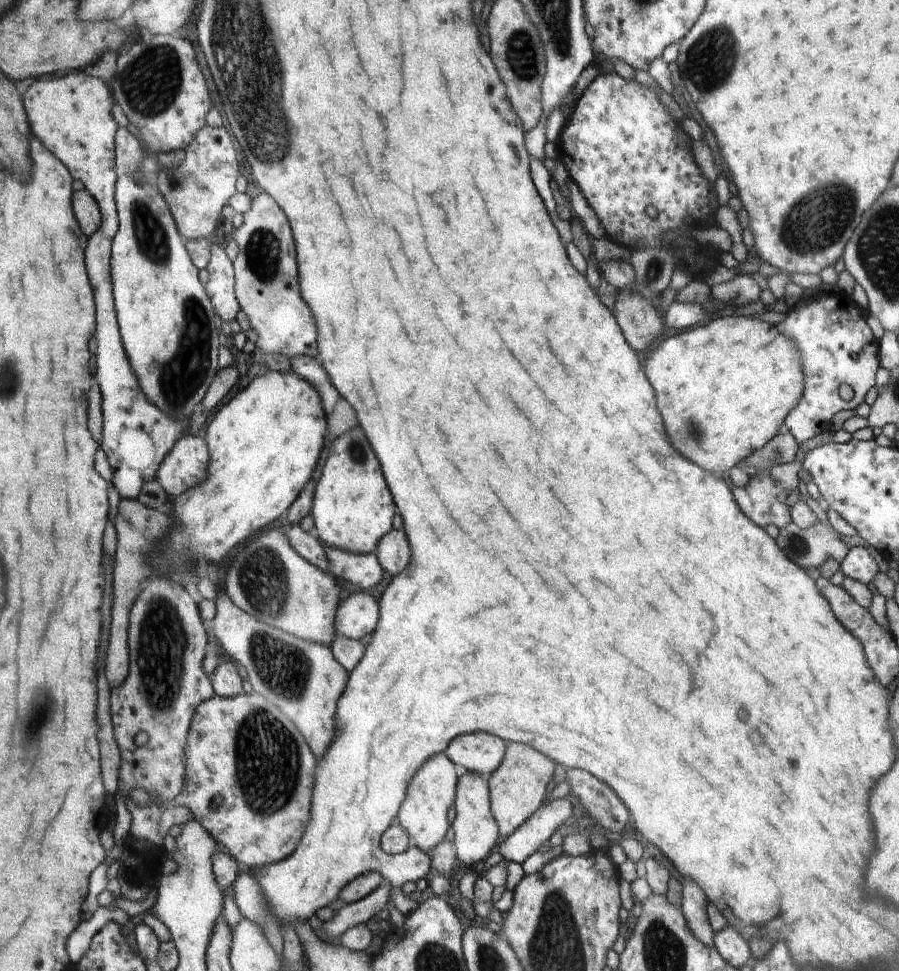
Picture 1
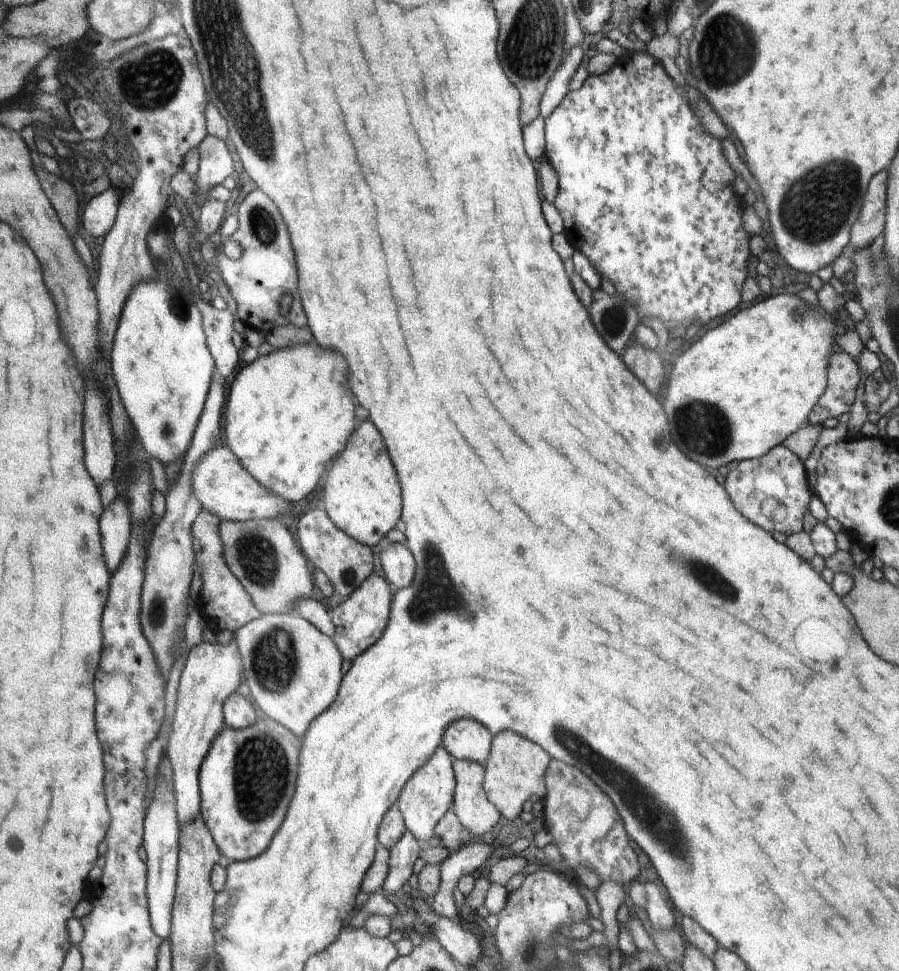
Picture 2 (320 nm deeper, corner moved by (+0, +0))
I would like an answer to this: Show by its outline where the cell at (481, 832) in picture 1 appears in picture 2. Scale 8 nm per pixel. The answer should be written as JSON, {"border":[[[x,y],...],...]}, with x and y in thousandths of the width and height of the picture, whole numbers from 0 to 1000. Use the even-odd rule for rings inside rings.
{"border":[[[505,784],[508,797],[508,816],[504,833],[528,865],[538,863],[538,857],[549,853],[558,842],[554,833],[541,822],[537,811],[539,790],[531,785]]]}

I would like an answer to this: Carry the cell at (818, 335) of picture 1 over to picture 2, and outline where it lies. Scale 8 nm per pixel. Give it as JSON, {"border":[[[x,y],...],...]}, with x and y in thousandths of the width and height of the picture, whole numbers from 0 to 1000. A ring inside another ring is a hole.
{"border":[[[939,360],[922,369],[921,400],[914,406],[899,437],[914,437],[921,430],[930,432],[947,422],[952,414],[952,400],[957,395],[957,380]]]}

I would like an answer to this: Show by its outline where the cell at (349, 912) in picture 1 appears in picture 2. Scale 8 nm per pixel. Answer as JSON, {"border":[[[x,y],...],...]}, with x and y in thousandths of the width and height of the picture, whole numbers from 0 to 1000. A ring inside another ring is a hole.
{"border":[[[454,855],[447,859],[446,865],[433,875],[433,902],[425,912],[433,922],[439,921],[454,907],[461,888],[466,883],[468,867]]]}

